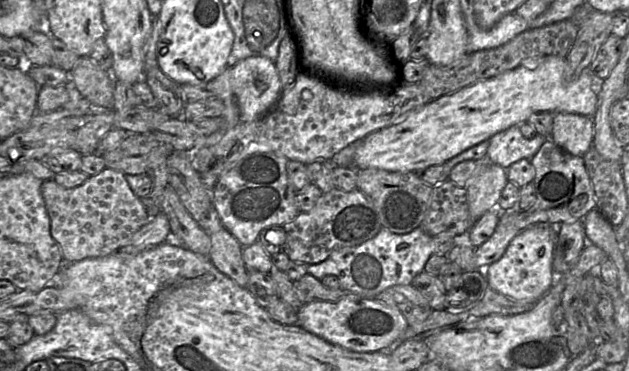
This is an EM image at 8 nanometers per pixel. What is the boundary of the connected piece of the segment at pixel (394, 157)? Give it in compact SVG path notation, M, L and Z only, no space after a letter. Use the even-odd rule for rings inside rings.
M548 55L543 56L541 58L531 58L524 60L521 65L518 67L505 71L495 77L488 78L485 80L478 81L476 83L473 83L469 86L466 86L454 93L450 93L444 96L441 96L428 104L422 106L421 108L418 108L414 111L412 111L403 121L379 129L377 131L374 131L367 136L365 136L363 139L361 139L357 143L357 147L354 153L353 157L353 167L355 167L357 170L364 170L367 168L377 168L377 169L383 169L391 172L420 172L424 170L425 168L429 166L439 165L443 164L446 161L450 160L451 158L457 156L461 152L469 149L472 146L475 146L479 144L480 142L483 142L485 140L488 140L496 133L503 131L507 128L509 128L512 125L520 125L522 123L526 123L527 119L533 114L537 112L551 112L551 113L561 113L561 112L568 112L568 113L575 113L580 115L585 115L588 117L593 117L596 108L597 108L597 98L598 95L593 91L592 89L592 83L594 82L594 85L597 85L598 87L601 87L603 83L603 79L600 79L596 77L591 69L589 67L585 68L580 76L574 80L574 81L566 81L564 79L564 72L565 72L565 66L566 66L566 59L559 56L554 55Z

